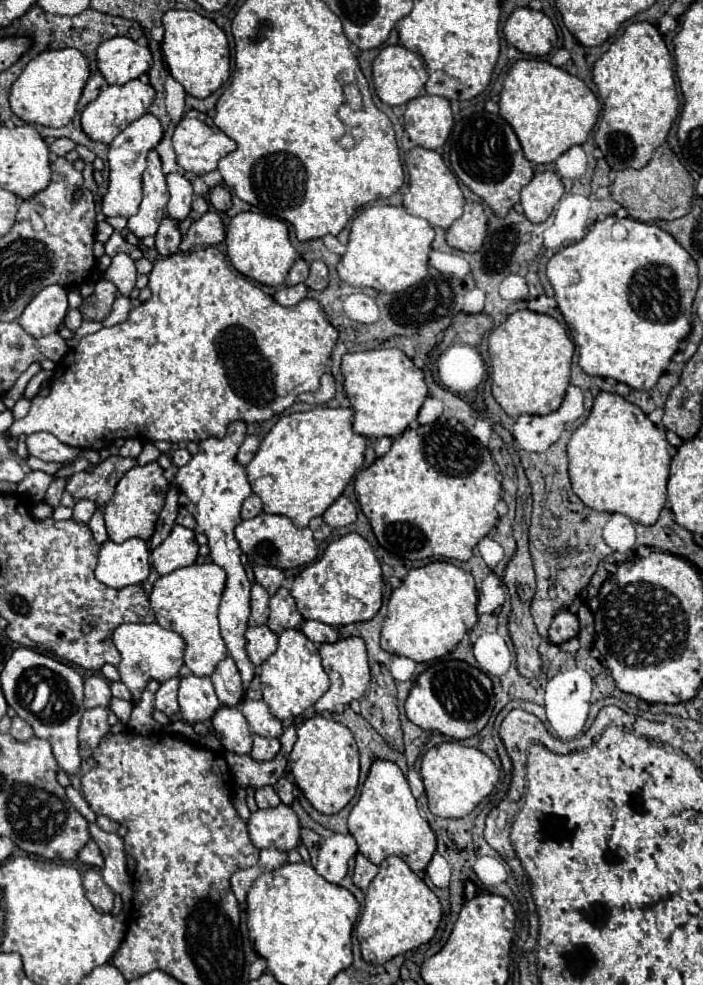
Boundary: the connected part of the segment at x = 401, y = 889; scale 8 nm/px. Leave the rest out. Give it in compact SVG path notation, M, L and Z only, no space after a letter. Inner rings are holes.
M386 857L380 863L378 875L368 885L364 913L356 927L364 961L372 965L382 965L400 953L428 943L434 937L440 919L440 901L426 887L426 883L400 857Z

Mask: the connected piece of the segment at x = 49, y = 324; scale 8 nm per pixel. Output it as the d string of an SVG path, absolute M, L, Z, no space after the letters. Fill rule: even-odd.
M62 285L44 287L18 317L18 323L32 337L46 337L56 333L68 311L68 293Z

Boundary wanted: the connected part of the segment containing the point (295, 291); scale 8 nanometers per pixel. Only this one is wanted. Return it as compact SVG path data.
M294 285L294 287L280 287L276 293L274 293L274 299L284 305L284 307L290 307L290 305L296 305L300 303L304 297L306 297L306 291L308 287L306 285Z

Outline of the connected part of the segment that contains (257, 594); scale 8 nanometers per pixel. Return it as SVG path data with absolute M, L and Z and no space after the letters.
M258 583L252 585L252 615L250 615L250 627L256 625L264 625L268 619L268 601L270 595L266 593L266 589Z

